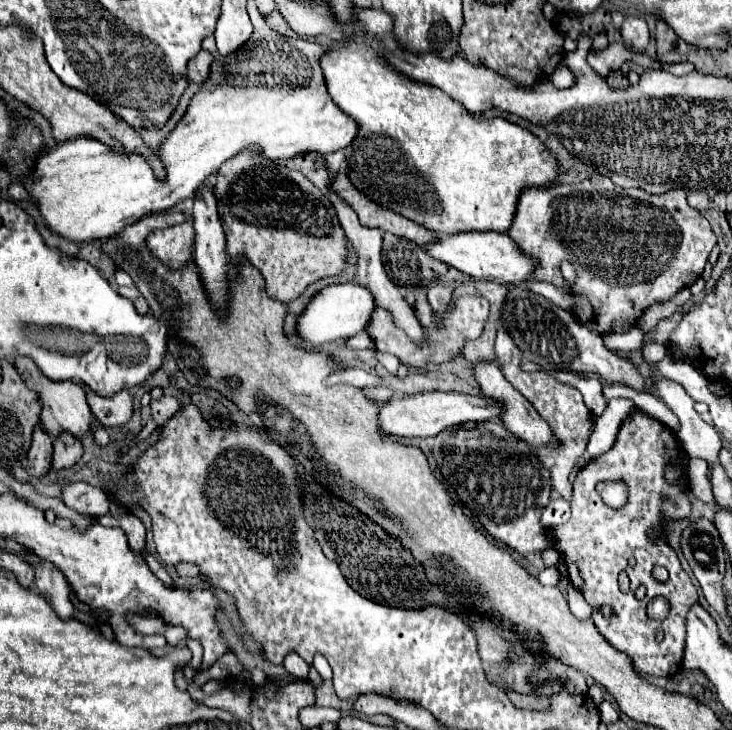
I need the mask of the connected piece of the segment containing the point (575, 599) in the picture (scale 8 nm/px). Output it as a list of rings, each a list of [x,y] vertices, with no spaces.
[[[570,586],[570,590],[568,590],[568,604],[570,604],[572,614],[574,614],[578,620],[592,618],[592,614],[594,614],[592,606],[590,606],[590,604],[582,598],[582,594],[580,594],[576,588],[572,588],[572,586]]]

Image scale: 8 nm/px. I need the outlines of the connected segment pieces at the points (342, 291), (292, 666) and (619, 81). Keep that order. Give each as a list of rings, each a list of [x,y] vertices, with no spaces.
[[[356,282],[348,284],[330,284],[322,288],[316,296],[310,298],[306,308],[296,320],[296,336],[308,344],[320,346],[326,342],[340,342],[340,340],[350,340],[358,332],[366,328],[370,322],[370,316],[374,312],[374,298],[372,294],[362,288]]]
[[[290,654],[290,656],[286,656],[286,662],[284,662],[284,668],[292,674],[292,676],[298,676],[300,680],[304,680],[304,682],[308,682],[310,678],[310,666],[300,658],[300,656],[294,656],[294,654]]]
[[[618,70],[616,72],[612,72],[612,74],[608,74],[608,78],[606,78],[606,82],[610,84],[610,88],[614,88],[614,90],[624,90],[624,88],[628,88],[628,78],[626,76],[622,76]]]

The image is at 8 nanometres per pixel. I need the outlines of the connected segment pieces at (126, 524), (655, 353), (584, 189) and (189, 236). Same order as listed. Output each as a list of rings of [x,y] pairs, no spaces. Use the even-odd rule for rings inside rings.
[[[106,514],[102,518],[96,518],[98,524],[106,526],[106,528],[122,528],[128,536],[128,544],[132,546],[132,550],[142,556],[144,554],[144,546],[146,546],[146,530],[142,526],[142,522],[134,516],[134,514],[128,514],[128,516],[120,516],[120,518],[114,518],[112,514]]]
[[[650,338],[646,344],[644,344],[644,350],[642,350],[642,358],[646,364],[652,364],[652,362],[658,362],[662,360],[664,356],[668,354],[668,348],[658,344],[654,338]]]
[[[592,174],[590,178],[586,178],[584,182],[576,182],[576,184],[550,184],[546,188],[524,188],[518,196],[518,208],[516,208],[516,214],[514,214],[514,220],[512,220],[512,228],[508,228],[508,236],[514,240],[514,244],[518,246],[518,250],[526,256],[530,256],[538,266],[534,270],[534,280],[540,280],[540,282],[550,282],[554,284],[556,288],[562,288],[564,292],[568,292],[568,296],[574,300],[574,316],[580,324],[586,324],[590,330],[598,332],[598,334],[610,334],[614,324],[618,320],[624,320],[626,324],[634,326],[638,320],[644,318],[646,310],[658,302],[668,302],[676,292],[680,292],[686,284],[690,286],[694,280],[700,278],[706,262],[708,262],[708,256],[712,252],[712,248],[716,246],[716,234],[712,232],[710,228],[710,222],[694,208],[688,206],[686,202],[686,192],[684,190],[670,190],[670,192],[664,192],[664,194],[648,194],[640,188],[630,188],[630,190],[624,190],[624,188],[618,188],[610,178],[606,176],[600,176],[600,174]],[[564,260],[570,260],[574,272],[576,272],[576,280],[574,284],[568,284],[560,272],[560,264]]]
[[[192,218],[182,224],[154,230],[146,238],[146,246],[170,270],[186,268],[194,258],[194,226]]]

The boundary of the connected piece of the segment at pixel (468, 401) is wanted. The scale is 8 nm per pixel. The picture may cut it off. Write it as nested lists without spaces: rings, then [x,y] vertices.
[[[422,392],[414,396],[404,396],[396,400],[388,400],[380,406],[380,430],[390,436],[404,436],[404,438],[428,438],[440,434],[444,428],[464,424],[464,422],[482,422],[490,418],[498,418],[500,408],[480,396],[464,396],[456,392]]]

